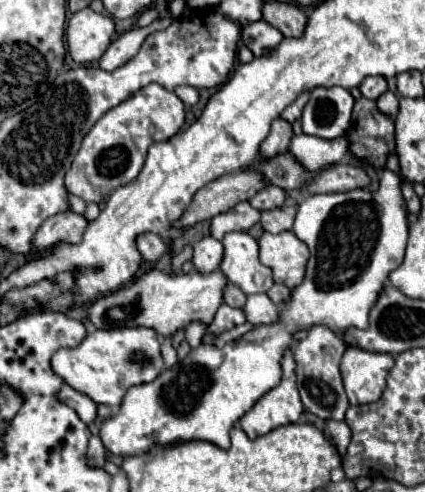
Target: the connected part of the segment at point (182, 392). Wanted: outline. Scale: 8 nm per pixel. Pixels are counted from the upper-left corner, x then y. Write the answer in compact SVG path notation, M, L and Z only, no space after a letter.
M389 169L381 173L377 191L353 189L345 193L307 195L297 207L293 233L307 243L311 257L303 283L291 289L291 297L283 301L277 321L257 325L221 349L199 345L183 363L163 371L155 381L129 389L119 413L101 425L99 437L105 449L125 457L141 455L153 445L191 439L211 441L227 449L229 431L239 417L253 407L253 401L279 385L283 373L281 359L297 331L325 325L341 337L351 327L369 327L369 313L387 285L389 273L401 265L409 237L407 215L401 179Z

